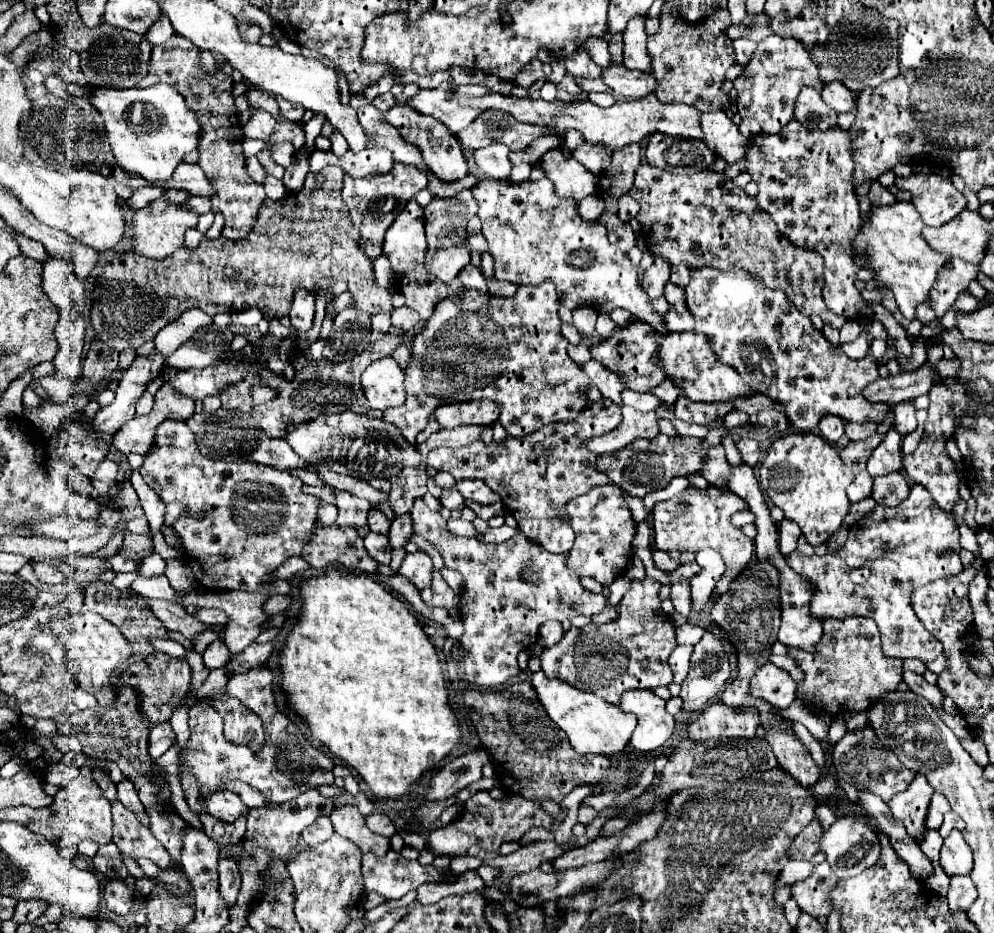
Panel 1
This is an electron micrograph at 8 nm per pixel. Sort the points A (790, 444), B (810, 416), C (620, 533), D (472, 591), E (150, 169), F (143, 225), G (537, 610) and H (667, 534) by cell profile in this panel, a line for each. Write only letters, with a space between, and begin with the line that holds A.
A
B
C
D G
E
F
H

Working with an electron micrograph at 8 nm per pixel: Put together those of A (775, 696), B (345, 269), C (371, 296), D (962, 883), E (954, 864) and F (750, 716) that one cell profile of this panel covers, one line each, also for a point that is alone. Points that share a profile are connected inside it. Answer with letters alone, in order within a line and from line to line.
A
B C
D
E
F

